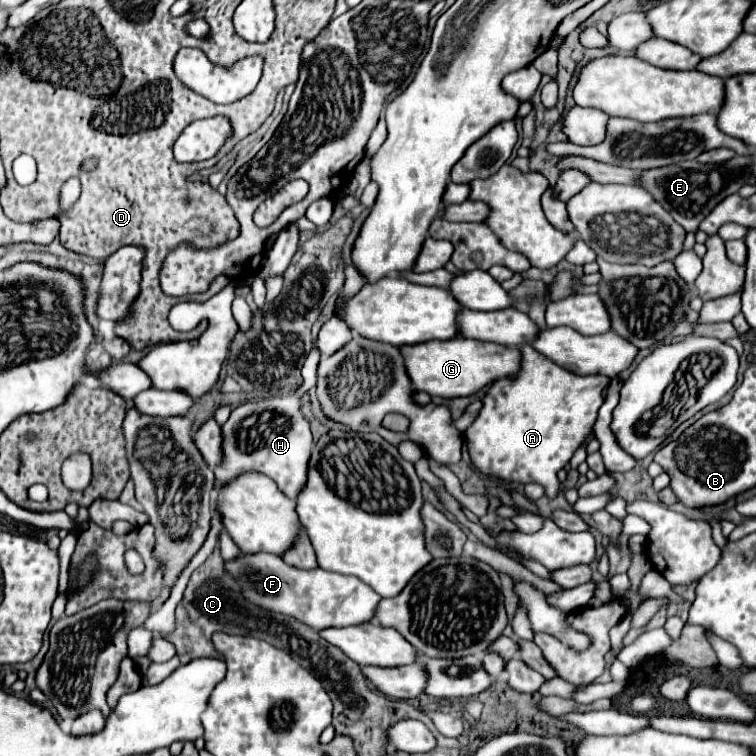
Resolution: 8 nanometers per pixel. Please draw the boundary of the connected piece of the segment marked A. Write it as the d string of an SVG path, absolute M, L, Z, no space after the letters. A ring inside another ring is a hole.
M531 345L521 349L523 363L515 379L495 381L483 397L483 409L465 431L475 469L503 481L541 483L549 497L557 495L557 471L593 433L597 411L603 405L603 391L609 377L575 375L549 361Z

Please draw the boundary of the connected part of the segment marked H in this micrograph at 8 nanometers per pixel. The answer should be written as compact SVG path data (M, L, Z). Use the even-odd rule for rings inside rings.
M299 389L291 397L249 401L233 409L229 421L223 425L223 463L215 469L215 479L227 485L247 471L257 471L273 479L289 499L297 499L307 483L307 463L313 447L309 423L299 413L299 397L303 393L305 389Z

